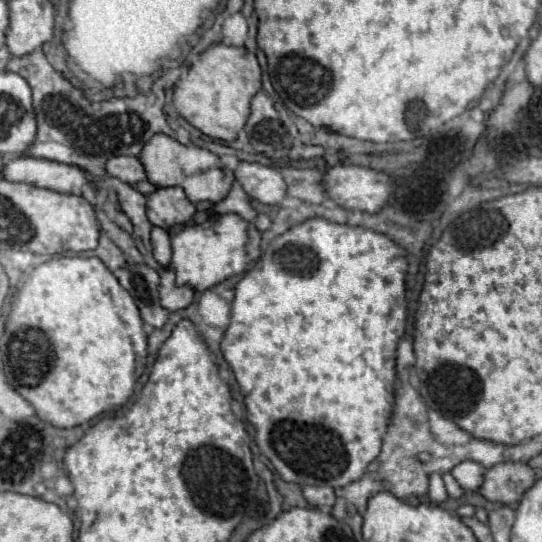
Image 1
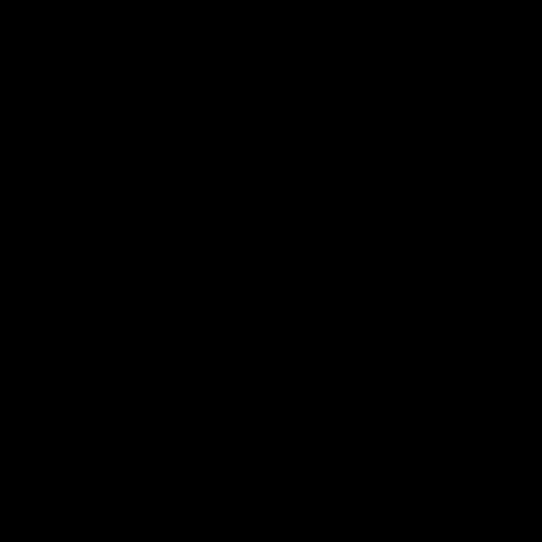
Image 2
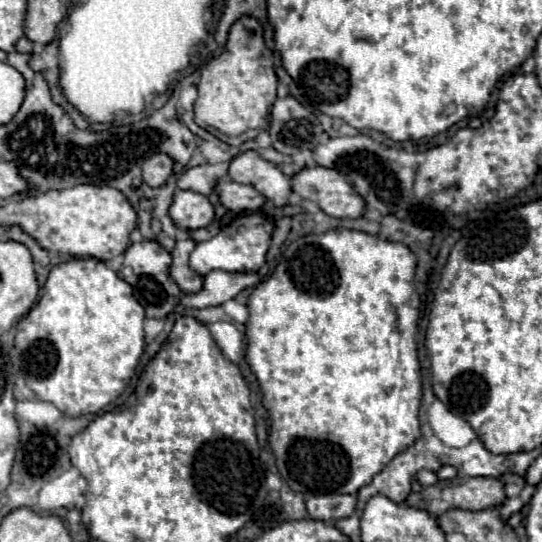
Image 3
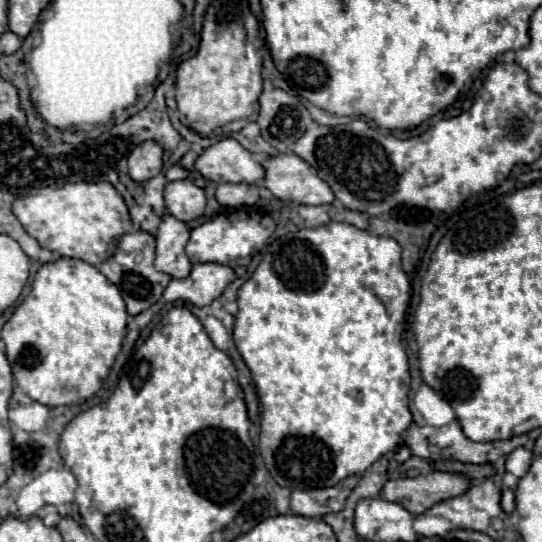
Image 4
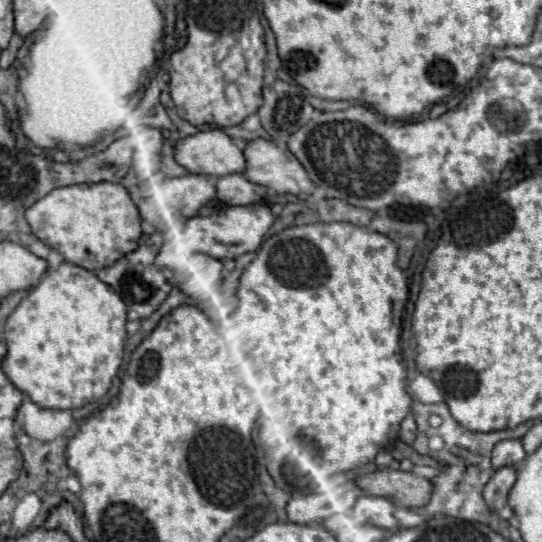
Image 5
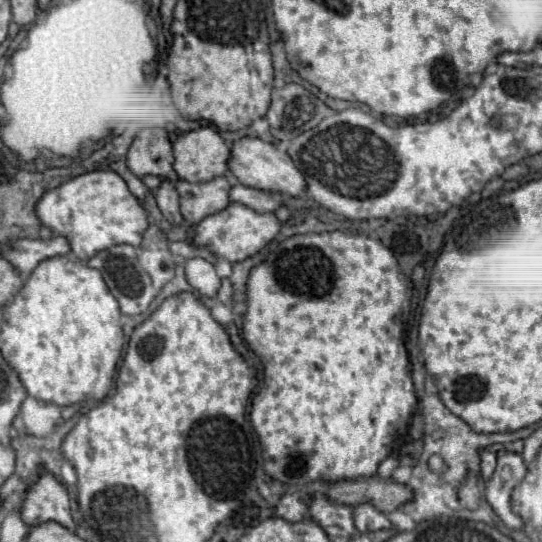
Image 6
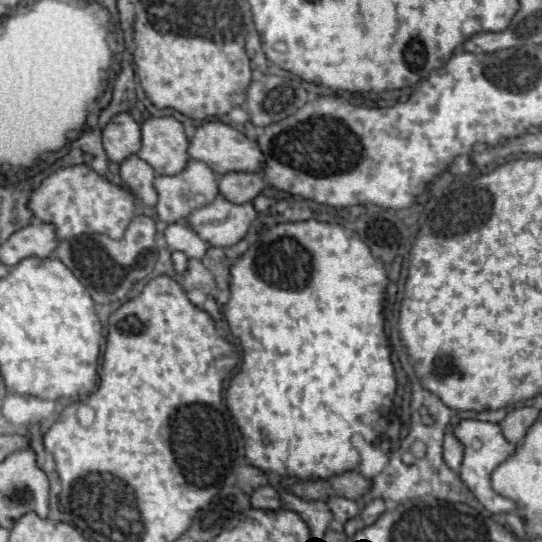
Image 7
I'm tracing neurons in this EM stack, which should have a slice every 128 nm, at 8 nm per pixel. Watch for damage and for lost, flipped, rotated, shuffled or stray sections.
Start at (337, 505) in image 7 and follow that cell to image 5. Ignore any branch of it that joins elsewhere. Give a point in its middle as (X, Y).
(368, 511)

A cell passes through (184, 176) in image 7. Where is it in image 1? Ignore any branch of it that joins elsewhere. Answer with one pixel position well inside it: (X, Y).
(168, 208)

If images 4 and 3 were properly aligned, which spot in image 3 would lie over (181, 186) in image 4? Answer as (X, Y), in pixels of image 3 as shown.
(196, 190)

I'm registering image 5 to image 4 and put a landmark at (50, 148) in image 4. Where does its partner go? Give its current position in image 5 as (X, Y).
(53, 154)

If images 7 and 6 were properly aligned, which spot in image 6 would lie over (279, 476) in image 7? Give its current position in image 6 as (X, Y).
(298, 487)

